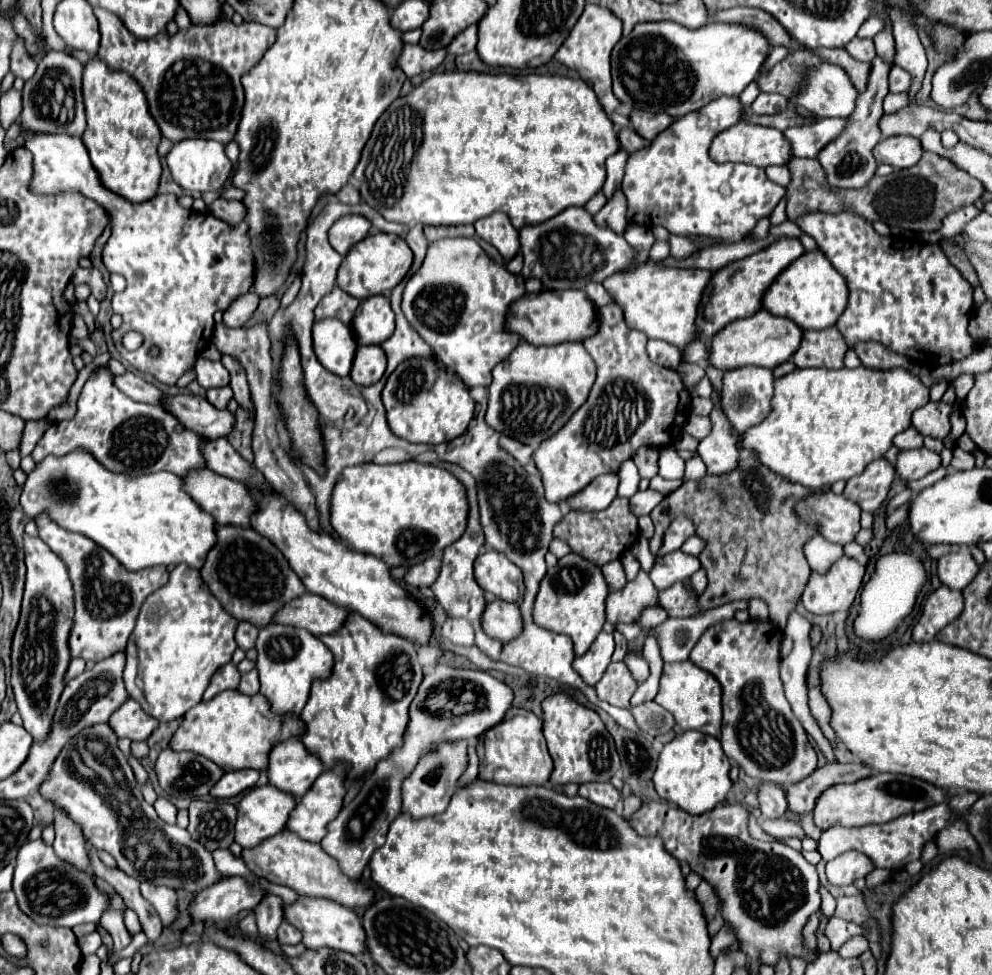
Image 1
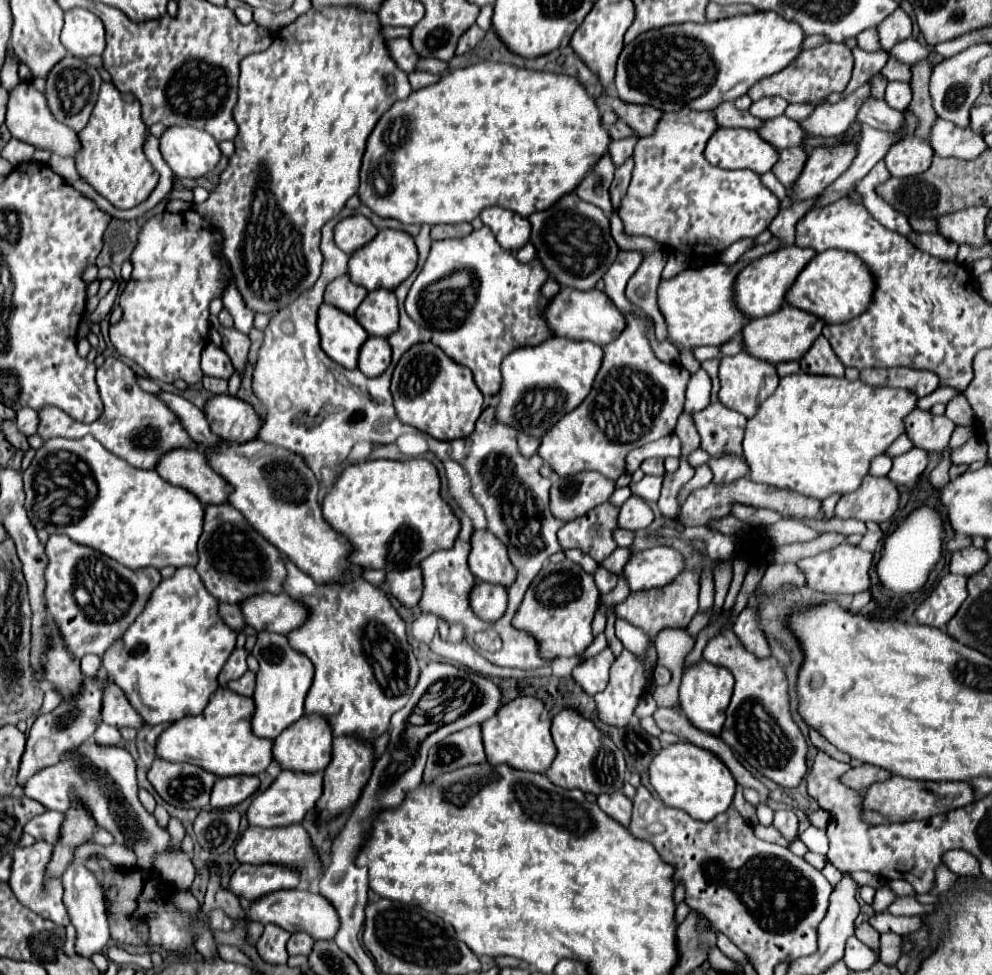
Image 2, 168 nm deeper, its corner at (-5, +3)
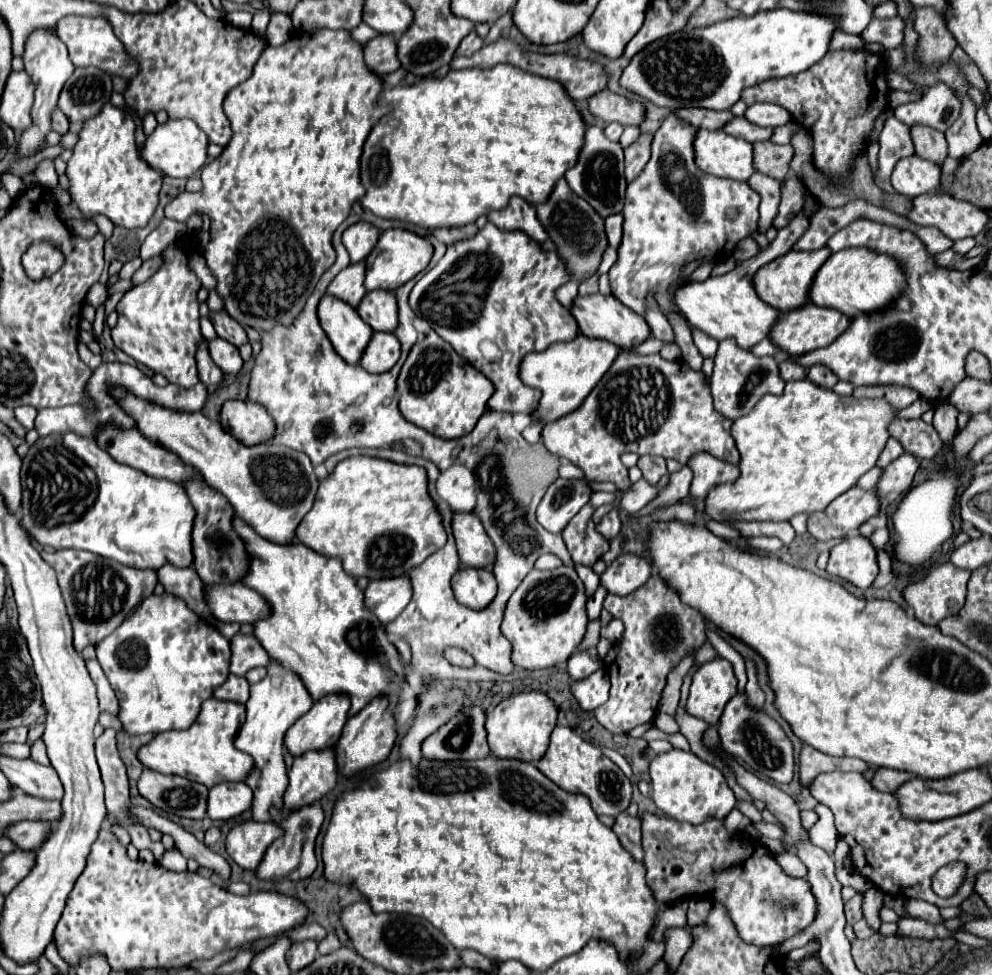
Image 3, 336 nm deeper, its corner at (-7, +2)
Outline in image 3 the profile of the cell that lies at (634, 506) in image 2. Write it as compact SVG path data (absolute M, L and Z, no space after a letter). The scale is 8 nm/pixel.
M612 508L612 510L600 520L600 524L596 524L596 530L598 530L606 540L612 540L612 538L620 532L620 526L622 526L620 514Z

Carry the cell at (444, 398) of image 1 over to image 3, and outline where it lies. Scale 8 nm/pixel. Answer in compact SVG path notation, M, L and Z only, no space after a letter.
M432 330L412 346L400 370L396 390L400 396L400 412L408 422L438 438L462 438L472 432L484 414L494 386L464 358L458 360L456 350Z

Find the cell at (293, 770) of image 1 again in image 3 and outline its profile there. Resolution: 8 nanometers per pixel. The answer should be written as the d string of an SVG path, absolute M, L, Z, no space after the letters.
M326 696L324 700L316 700L308 714L304 714L288 732L286 732L286 748L292 756L300 756L308 750L324 750L338 742L342 728L348 720L348 696Z

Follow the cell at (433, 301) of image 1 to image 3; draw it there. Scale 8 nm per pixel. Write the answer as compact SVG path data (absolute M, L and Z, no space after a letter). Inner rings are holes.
M488 222L474 238L448 246L444 258L412 288L410 306L494 384L496 392L488 400L490 410L532 414L540 390L520 380L520 362L530 352L576 338L578 324L572 312L556 300L556 290L570 280L572 274L556 252L542 250L524 232L504 232ZM484 340L500 348L500 360L488 362L482 356L480 344Z

